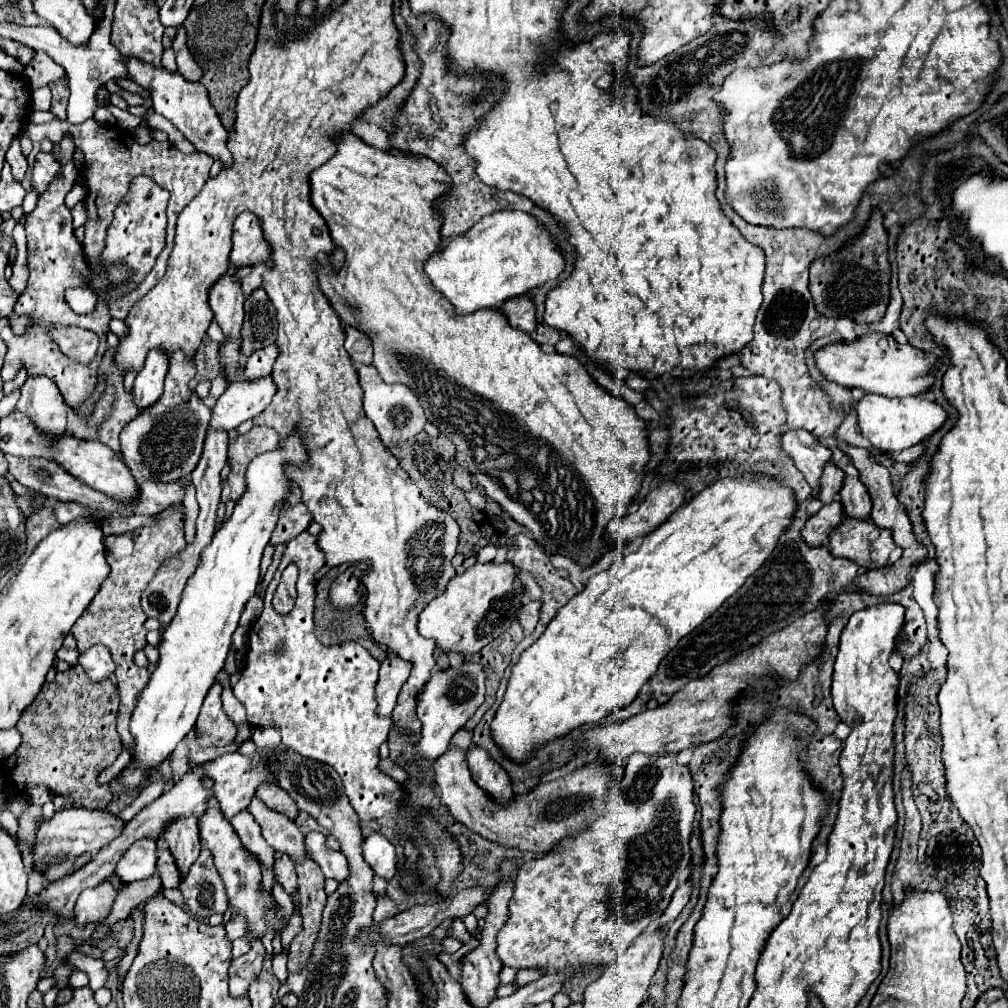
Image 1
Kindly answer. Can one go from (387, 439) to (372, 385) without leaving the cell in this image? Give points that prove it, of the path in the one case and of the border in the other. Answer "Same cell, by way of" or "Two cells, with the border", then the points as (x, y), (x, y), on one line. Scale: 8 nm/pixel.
Same cell, by way of (377, 415)

